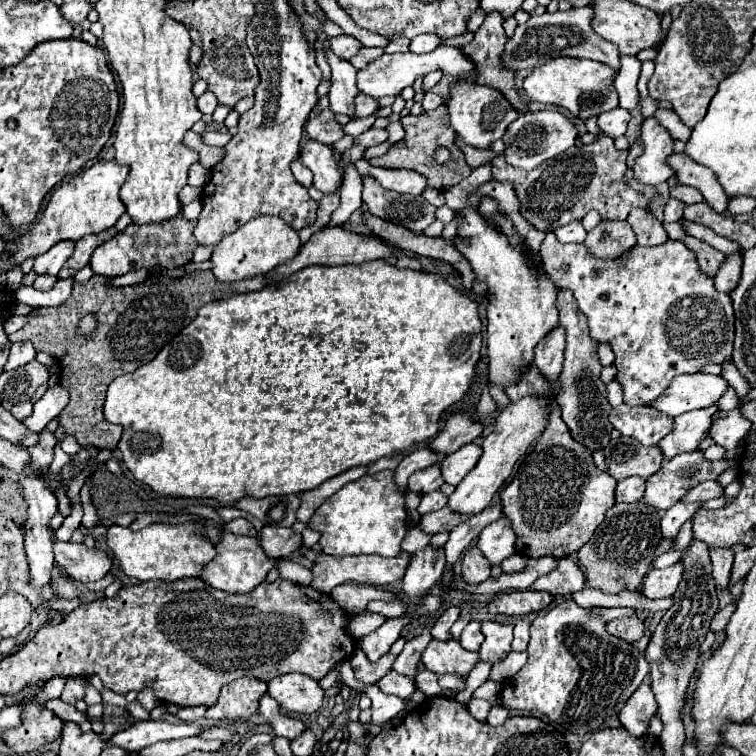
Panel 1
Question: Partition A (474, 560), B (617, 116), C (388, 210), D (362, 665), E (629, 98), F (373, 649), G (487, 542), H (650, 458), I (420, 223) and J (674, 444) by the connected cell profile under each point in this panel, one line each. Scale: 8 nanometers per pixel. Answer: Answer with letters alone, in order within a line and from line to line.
A
B
C I
D
E
F
G
H
J

